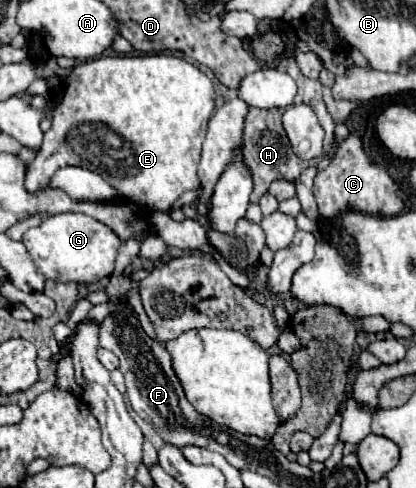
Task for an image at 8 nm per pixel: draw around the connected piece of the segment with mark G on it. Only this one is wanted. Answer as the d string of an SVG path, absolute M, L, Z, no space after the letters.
M60 213L46 217L38 227L28 229L22 237L22 243L26 245L38 271L46 279L54 279L62 283L66 281L92 283L112 275L114 259L118 255L118 247L122 241L110 227L88 215Z

